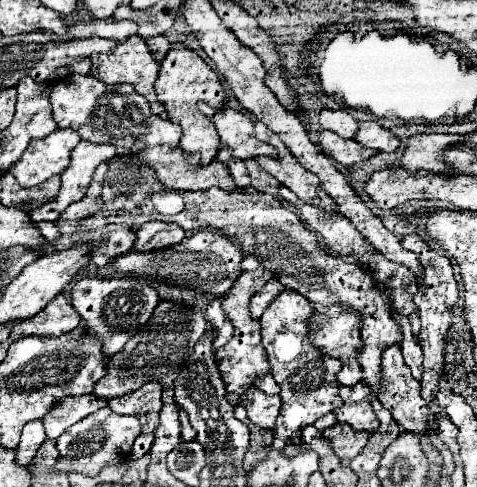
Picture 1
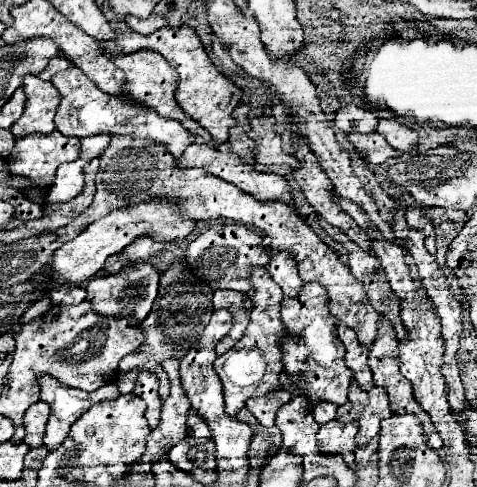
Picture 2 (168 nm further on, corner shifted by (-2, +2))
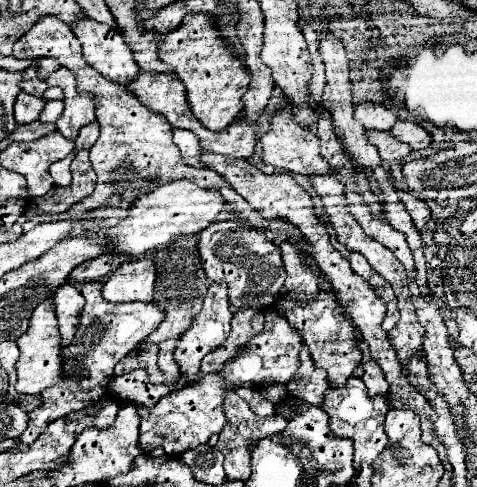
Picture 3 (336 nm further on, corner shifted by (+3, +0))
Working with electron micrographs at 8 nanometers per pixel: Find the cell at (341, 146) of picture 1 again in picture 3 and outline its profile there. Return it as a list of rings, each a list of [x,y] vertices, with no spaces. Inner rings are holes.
[[[367,130],[365,132],[367,136],[367,142],[377,146],[379,150],[379,156],[383,162],[393,162],[393,160],[399,160],[403,156],[407,156],[411,150],[409,150],[409,144],[401,144],[399,140],[393,140],[389,136],[389,132],[381,132],[381,130]]]

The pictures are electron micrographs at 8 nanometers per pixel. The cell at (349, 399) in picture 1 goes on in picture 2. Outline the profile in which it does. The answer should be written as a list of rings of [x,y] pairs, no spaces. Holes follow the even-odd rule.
[[[352,382],[348,390],[348,402],[338,408],[338,420],[342,424],[358,424],[358,446],[368,446],[374,436],[380,432],[380,422],[388,418],[390,406],[388,406],[388,394],[382,388],[372,388],[370,392],[362,390],[358,382]]]

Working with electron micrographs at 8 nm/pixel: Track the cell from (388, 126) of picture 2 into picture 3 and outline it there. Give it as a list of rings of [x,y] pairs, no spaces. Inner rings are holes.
[[[399,120],[389,132],[395,140],[409,144],[413,150],[423,150],[431,144],[431,134],[413,120],[403,120],[403,122]]]

